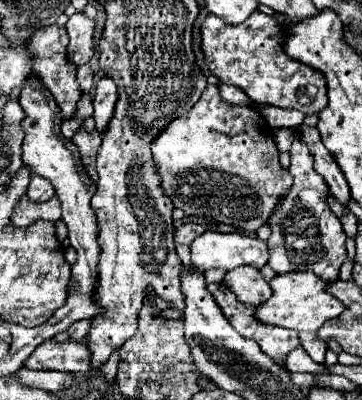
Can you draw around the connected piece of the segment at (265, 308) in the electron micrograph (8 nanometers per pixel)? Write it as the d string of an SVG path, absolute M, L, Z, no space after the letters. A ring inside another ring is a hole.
M313 272L277 274L269 286L273 286L271 298L255 308L255 320L267 326L279 326L297 332L317 332L323 322L337 318L345 310L345 306L325 290L327 282L323 282Z

